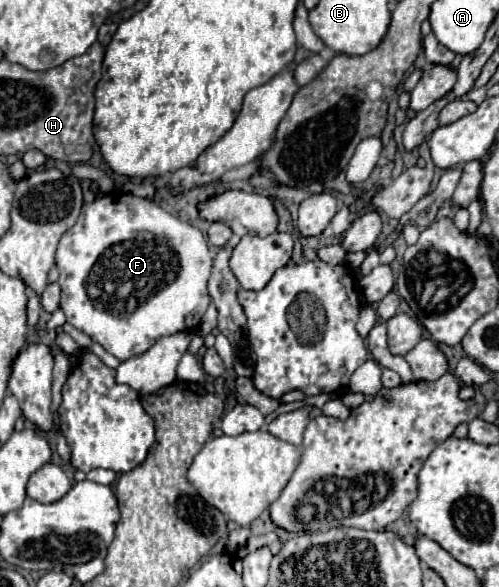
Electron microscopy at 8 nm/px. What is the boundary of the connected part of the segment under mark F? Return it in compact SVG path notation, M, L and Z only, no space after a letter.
M123 192L103 194L91 204L83 204L79 220L59 242L57 268L61 308L67 322L91 336L93 342L101 344L121 362L145 354L163 336L171 336L181 330L195 332L211 304L207 280L211 276L213 258L201 230L181 222L147 198Z

